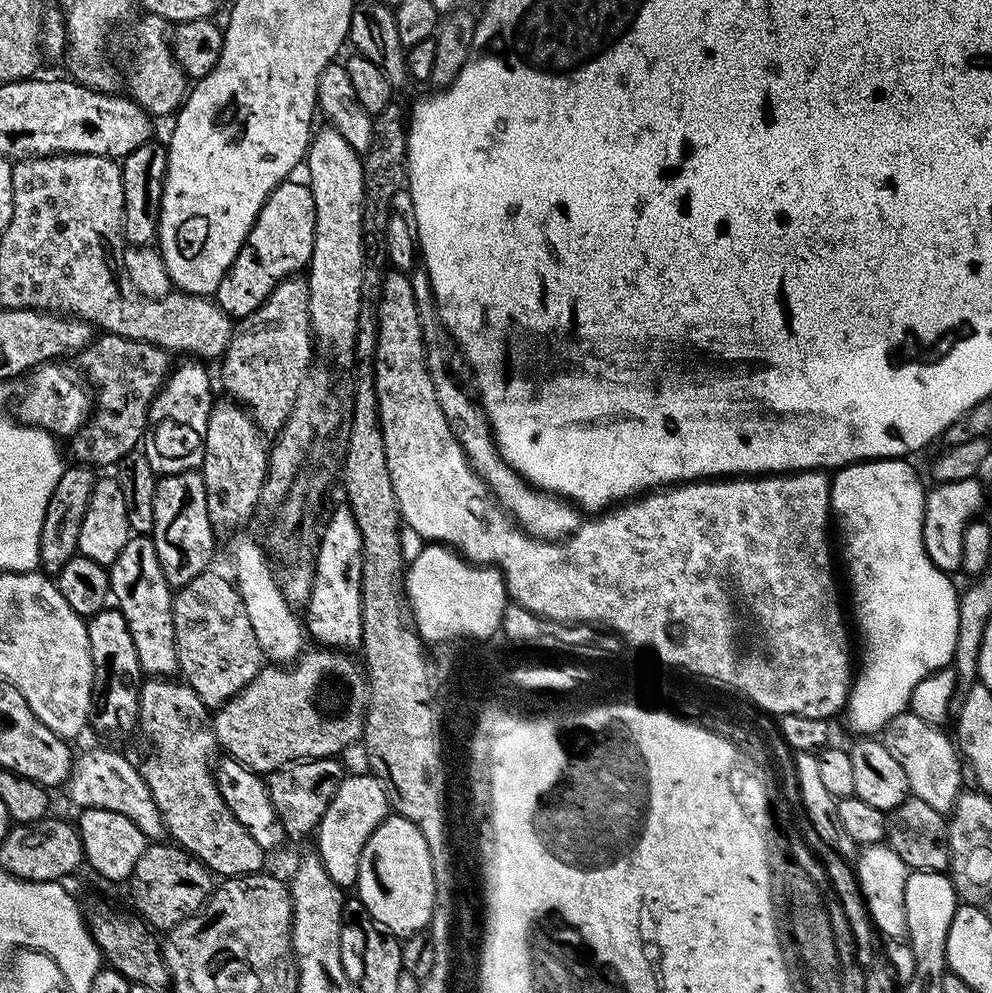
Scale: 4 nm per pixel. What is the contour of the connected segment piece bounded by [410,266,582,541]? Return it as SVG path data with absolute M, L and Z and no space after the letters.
M417 266L412 269L410 275L414 286L414 302L418 302L418 322L422 330L426 366L430 374L430 382L434 382L438 407L442 409L442 415L446 418L446 426L450 426L454 438L458 438L458 446L462 446L470 466L480 475L482 482L486 482L486 486L492 491L492 497L526 535L534 540L567 540L580 529L581 509L563 496L554 496L542 488L533 488L510 467L506 458L502 458L496 439L492 437L492 426L488 422L488 415L473 397L473 401L468 397L466 389L460 388L455 374L452 373L452 364L448 359L451 358L453 349L450 347L449 334L436 315L436 299L432 293L428 271L423 266Z

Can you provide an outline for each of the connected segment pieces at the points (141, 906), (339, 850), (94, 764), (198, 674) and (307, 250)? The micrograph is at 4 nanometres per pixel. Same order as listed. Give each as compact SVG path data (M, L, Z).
M152 842L145 847L142 858L138 858L138 863L126 881L126 887L132 895L131 907L140 919L149 929L166 934L174 926L178 926L178 922L190 918L204 907L204 903L212 895L214 873L197 856L185 852L175 843L160 843L164 842Z
M345 775L342 786L338 786L338 794L330 798L330 806L326 806L326 814L322 814L320 825L316 827L315 855L320 857L322 866L326 866L326 874L332 881L345 890L355 889L358 878L360 855L374 830L390 815L388 788L384 781L376 776Z
M92 748L75 757L72 772L68 775L68 796L77 804L77 809L101 808L122 814L142 830L145 838L160 838L165 835L164 819L146 786L139 767L131 764L120 752L108 748Z
M215 570L198 574L186 586L175 589L172 598L172 617L174 618L174 642L178 654L179 675L183 683L190 685L202 698L209 710L220 708L230 698L234 698L259 674L265 663L262 650L258 646L258 638L254 638L254 626L250 626L250 614L246 614L246 606L242 602L240 592L235 583Z
M289 178L279 184L266 198L246 242L222 278L214 299L220 309L233 318L246 318L266 297L293 273L300 274L308 267L314 250L316 211L314 194L307 183Z

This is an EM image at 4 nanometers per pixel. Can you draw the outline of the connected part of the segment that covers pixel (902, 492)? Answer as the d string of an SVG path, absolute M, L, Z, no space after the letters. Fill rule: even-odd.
M889 458L886 460L865 460L858 464L847 464L831 477L832 510L834 528L840 531L840 552L844 555L844 568L848 571L848 588L852 591L852 612L856 615L856 624L860 627L860 640L864 643L864 653L861 654L860 669L855 669L854 679L848 689L846 717L848 724L856 734L880 734L896 719L897 716L909 711L908 703L914 694L914 686L922 682L930 673L951 665L954 646L958 638L958 588L952 585L953 577L943 572L934 562L930 562L930 554L926 554L926 546L922 542L922 522L924 521L925 485L920 485L920 476L908 465L904 458Z

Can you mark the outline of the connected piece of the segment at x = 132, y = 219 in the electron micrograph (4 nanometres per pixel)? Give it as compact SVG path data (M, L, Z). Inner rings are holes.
M159 139L148 140L125 156L120 164L124 199L124 239L134 248L156 248L160 238L160 203L164 175L168 169L168 149Z

